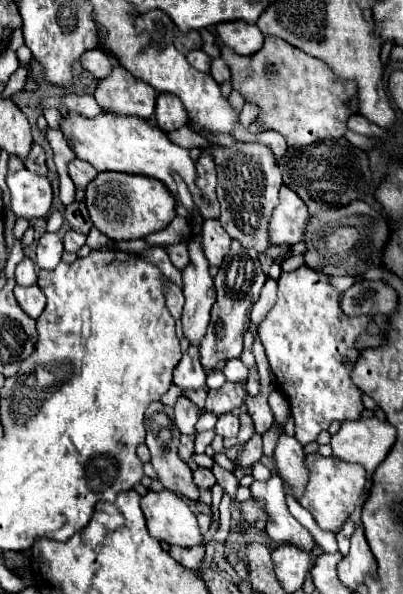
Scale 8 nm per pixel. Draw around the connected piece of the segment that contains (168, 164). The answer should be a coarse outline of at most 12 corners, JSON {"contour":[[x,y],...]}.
{"contour":[[69,111],[59,129],[75,157],[97,171],[187,183],[189,151],[143,119]]}

